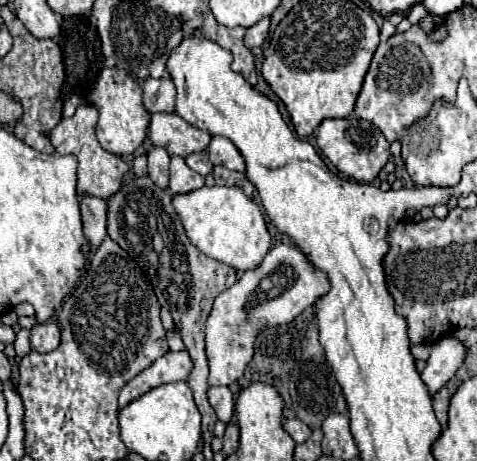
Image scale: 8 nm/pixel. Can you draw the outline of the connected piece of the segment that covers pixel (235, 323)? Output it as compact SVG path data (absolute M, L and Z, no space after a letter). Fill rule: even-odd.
M281 242L275 248L271 248L263 260L263 264L257 270L245 272L231 288L227 288L223 294L217 296L211 316L207 318L207 358L209 358L209 386L229 386L233 384L253 358L253 342L259 330L265 326L275 324L287 324L295 316L299 316L305 308L313 306L319 298L323 298L331 288L329 276L315 268L309 260L309 256L293 242Z

